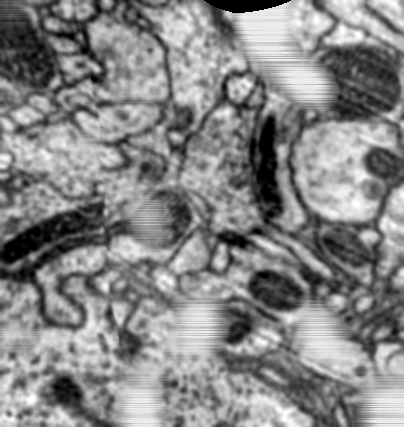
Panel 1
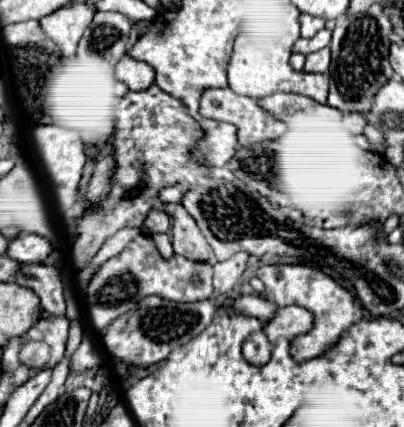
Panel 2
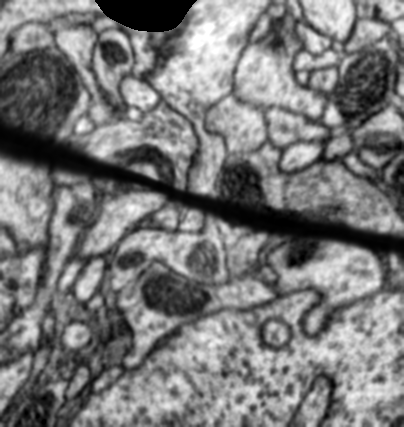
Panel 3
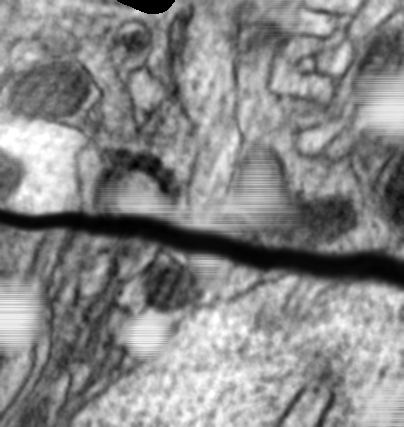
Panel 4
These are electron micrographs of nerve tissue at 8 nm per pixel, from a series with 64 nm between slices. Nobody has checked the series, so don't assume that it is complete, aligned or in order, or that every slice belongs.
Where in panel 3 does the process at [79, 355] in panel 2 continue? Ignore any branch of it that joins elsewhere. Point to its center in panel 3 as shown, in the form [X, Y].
[76, 336]

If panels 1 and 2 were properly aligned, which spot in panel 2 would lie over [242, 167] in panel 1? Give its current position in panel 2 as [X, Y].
[134, 149]

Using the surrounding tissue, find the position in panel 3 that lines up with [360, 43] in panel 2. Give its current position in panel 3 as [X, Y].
[370, 72]

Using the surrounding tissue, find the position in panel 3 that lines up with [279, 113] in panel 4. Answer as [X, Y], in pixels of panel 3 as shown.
[262, 127]

